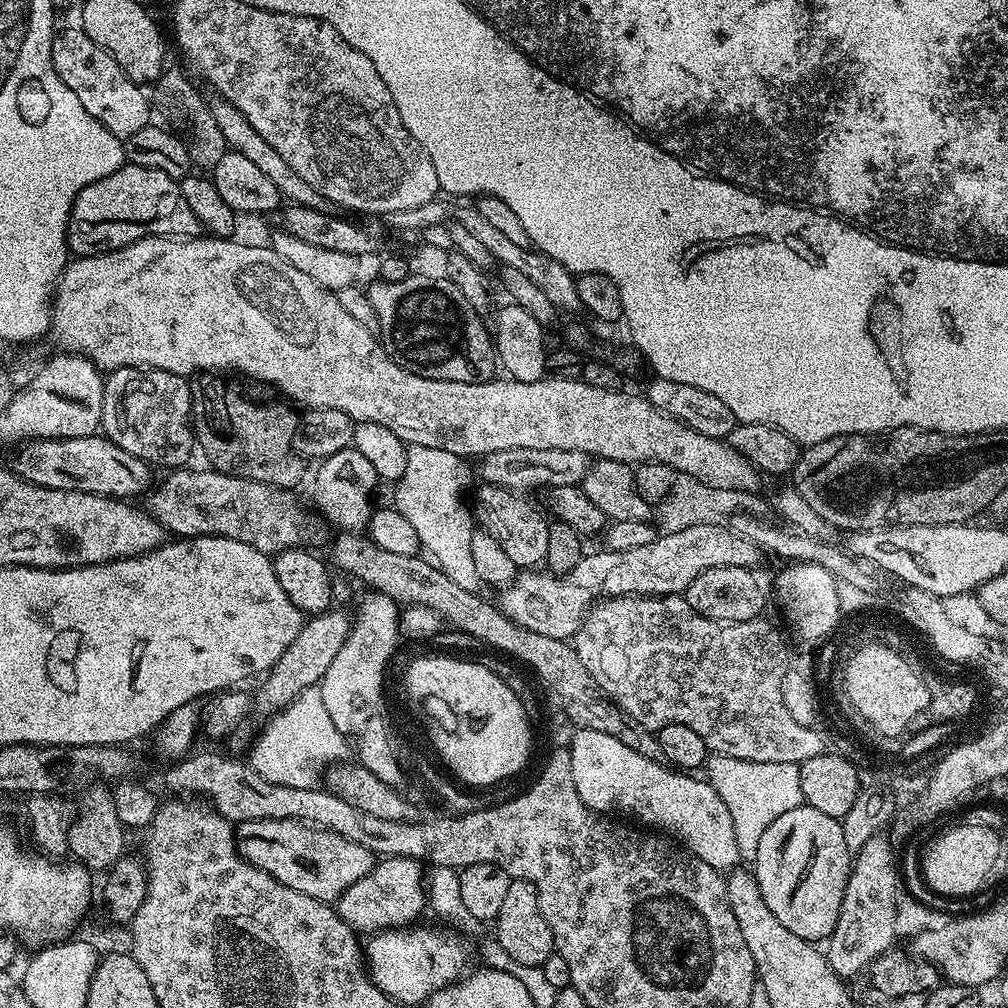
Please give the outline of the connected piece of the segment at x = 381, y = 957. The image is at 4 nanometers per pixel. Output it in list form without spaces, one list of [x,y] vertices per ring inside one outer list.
[[[403,926],[377,931],[366,944],[368,975],[397,1005],[423,1005],[428,997],[447,984],[455,984],[465,975],[468,964],[468,948],[456,934],[444,936],[445,929]]]

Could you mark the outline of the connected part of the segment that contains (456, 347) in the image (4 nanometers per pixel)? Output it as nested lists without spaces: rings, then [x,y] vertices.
[[[410,274],[402,278],[402,282],[386,282],[380,280],[376,284],[367,285],[370,306],[374,306],[374,314],[378,318],[378,339],[384,345],[388,355],[406,370],[417,372],[419,376],[434,378],[442,382],[486,382],[493,379],[498,372],[498,361],[494,347],[494,336],[484,323],[485,317],[479,316],[462,298],[458,286],[444,279],[443,275],[416,276]]]

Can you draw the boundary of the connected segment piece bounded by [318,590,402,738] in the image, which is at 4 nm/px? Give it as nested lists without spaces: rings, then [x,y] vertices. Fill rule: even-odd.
[[[365,591],[360,605],[354,611],[352,629],[338,650],[334,662],[330,662],[330,670],[318,687],[322,690],[322,706],[330,713],[330,719],[343,736],[355,738],[359,736],[362,726],[370,722],[380,711],[380,703],[384,700],[384,671],[388,668],[388,659],[396,652],[396,643],[402,637],[401,609],[381,592]]]

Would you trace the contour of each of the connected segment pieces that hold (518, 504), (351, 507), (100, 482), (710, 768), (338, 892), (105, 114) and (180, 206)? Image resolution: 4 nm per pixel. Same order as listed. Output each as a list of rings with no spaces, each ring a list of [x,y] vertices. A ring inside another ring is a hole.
[[[485,482],[480,486],[481,488],[476,492],[476,506],[474,504],[474,520],[479,531],[494,538],[498,546],[502,546],[503,553],[514,562],[517,570],[532,570],[543,565],[550,538],[549,517],[543,511],[540,513],[528,501],[530,499],[525,498],[521,493]]]
[[[354,447],[343,448],[338,450],[338,454],[330,454],[324,460],[319,461],[315,468],[316,473],[312,476],[312,500],[316,503],[317,510],[336,527],[336,530],[355,534],[363,533],[367,529],[368,519],[371,518],[374,511],[372,495],[376,492],[376,484],[378,485],[376,471],[374,466],[370,466],[366,454],[358,454],[358,450]]]
[[[103,434],[62,438],[61,440],[29,440],[15,449],[11,471],[50,490],[78,490],[95,496],[134,498],[153,487],[153,469],[142,458],[134,458]]]
[[[712,754],[706,761],[706,779],[714,786],[718,798],[726,802],[726,810],[730,810],[734,838],[744,858],[755,857],[758,842],[774,818],[782,818],[786,810],[794,810],[804,803],[800,766],[790,762],[746,762],[742,758]]]
[[[241,820],[235,825],[236,848],[258,870],[270,874],[290,890],[302,890],[310,898],[335,902],[358,878],[371,872],[374,853],[329,828],[318,828],[300,820]]]
[[[61,27],[57,31],[52,38],[52,61],[54,70],[58,70],[58,78],[62,78],[74,94],[78,94],[86,111],[94,114],[94,118],[98,118],[98,122],[102,122],[102,126],[106,126],[106,130],[110,130],[110,134],[120,141],[128,140],[130,134],[138,134],[138,130],[150,123],[145,89],[126,78],[122,66],[118,66],[118,62],[114,62],[114,58],[110,58],[98,42],[94,42],[94,38],[87,36],[83,28]]]
[[[125,162],[117,172],[102,178],[98,182],[90,182],[74,198],[74,206],[68,219],[68,246],[76,256],[97,256],[103,252],[113,252],[122,246],[130,246],[144,236],[179,236],[187,238],[201,235],[202,229],[194,210],[182,198],[179,183],[172,180],[162,170],[150,170],[137,164]]]

